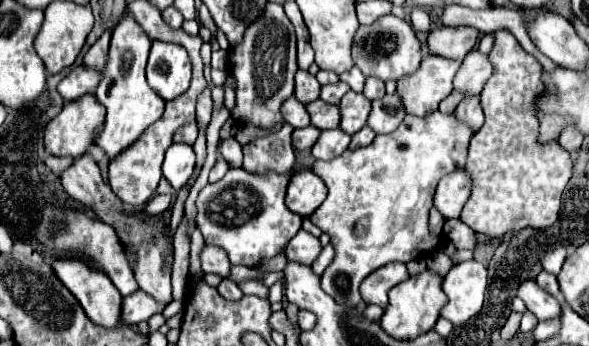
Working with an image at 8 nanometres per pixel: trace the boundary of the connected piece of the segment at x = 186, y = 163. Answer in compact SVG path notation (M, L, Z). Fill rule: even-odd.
M175 142L165 154L163 176L169 180L173 190L181 190L187 184L187 180L191 178L193 166L195 166L193 148L187 146L187 144L177 144Z

